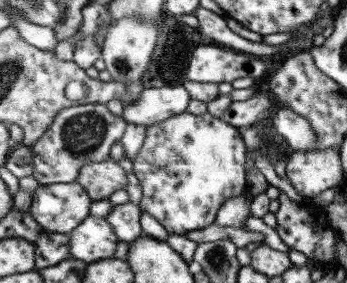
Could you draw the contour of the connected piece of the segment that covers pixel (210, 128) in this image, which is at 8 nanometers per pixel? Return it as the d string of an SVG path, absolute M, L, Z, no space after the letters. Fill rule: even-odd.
M183 112L181 114L172 116L163 122L158 122L153 126L148 127L147 138L144 145L141 147L139 154L131 160L134 167L133 173L139 180L139 184L142 190L142 198L140 205L143 211L153 216L170 234L185 235L191 230L201 230L211 226L216 222L216 216L219 209L225 202L229 202L230 199L236 196L242 195L247 192L247 178L245 178L245 164L247 164L247 148L245 148L245 142L243 142L243 136L239 132L238 127L225 122L222 118L213 116L211 113L196 115L190 112Z

